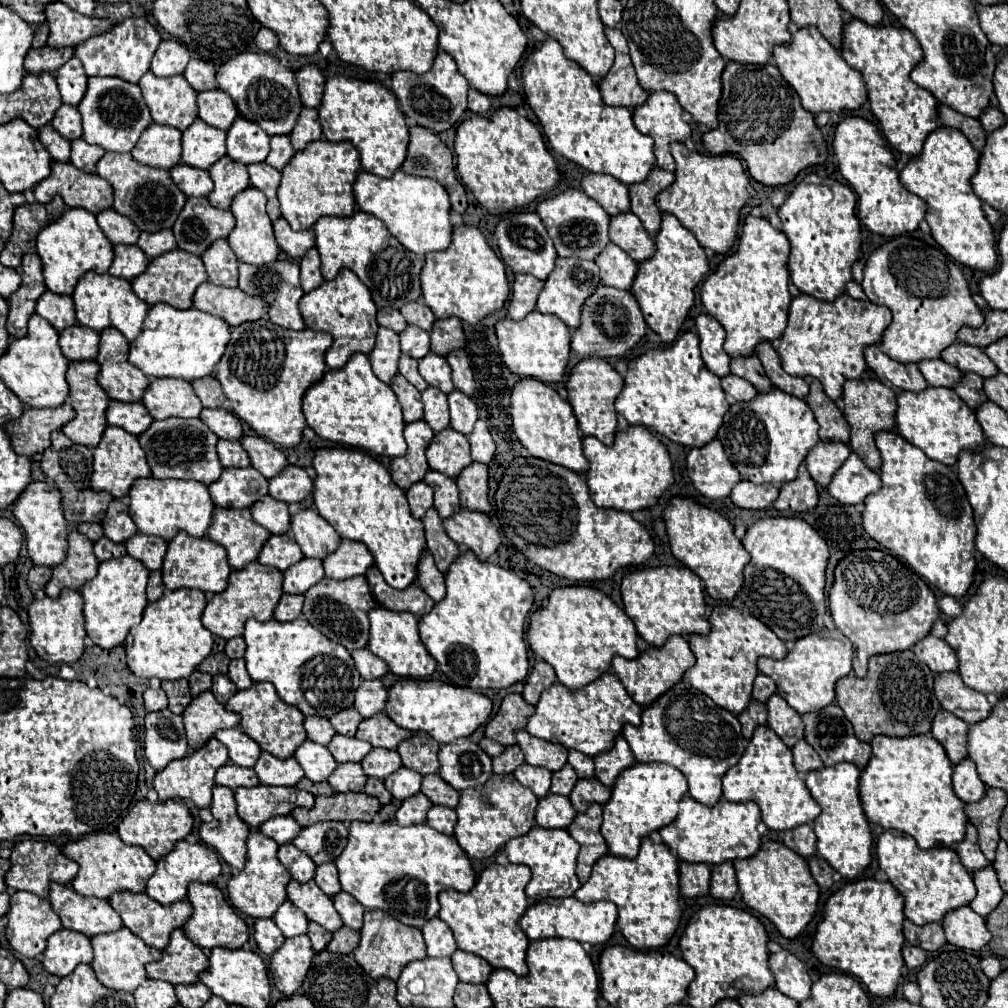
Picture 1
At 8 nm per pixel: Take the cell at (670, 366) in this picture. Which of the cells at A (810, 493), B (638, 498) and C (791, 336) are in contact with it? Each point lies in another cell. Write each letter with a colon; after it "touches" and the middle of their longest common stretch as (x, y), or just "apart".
A: apart
B: touches (646, 428)
C: apart

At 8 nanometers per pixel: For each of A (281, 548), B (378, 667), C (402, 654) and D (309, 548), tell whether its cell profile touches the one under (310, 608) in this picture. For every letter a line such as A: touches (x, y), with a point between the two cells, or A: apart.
A: apart
B: touches (359, 649)
C: touches (369, 625)
D: apart

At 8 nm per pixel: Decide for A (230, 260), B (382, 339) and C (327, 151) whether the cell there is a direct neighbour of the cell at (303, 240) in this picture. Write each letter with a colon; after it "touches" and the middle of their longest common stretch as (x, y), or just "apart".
A: apart
B: apart
C: touches (291, 226)

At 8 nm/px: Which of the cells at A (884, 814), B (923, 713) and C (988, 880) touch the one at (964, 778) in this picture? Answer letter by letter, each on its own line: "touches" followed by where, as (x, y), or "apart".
A: touches (953, 787)
B: apart
C: apart

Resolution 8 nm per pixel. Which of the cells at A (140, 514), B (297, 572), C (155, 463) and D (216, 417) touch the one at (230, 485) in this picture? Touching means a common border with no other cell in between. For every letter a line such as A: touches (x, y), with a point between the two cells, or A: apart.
A: touches (211, 497)
B: apart
C: touches (217, 479)
D: apart

